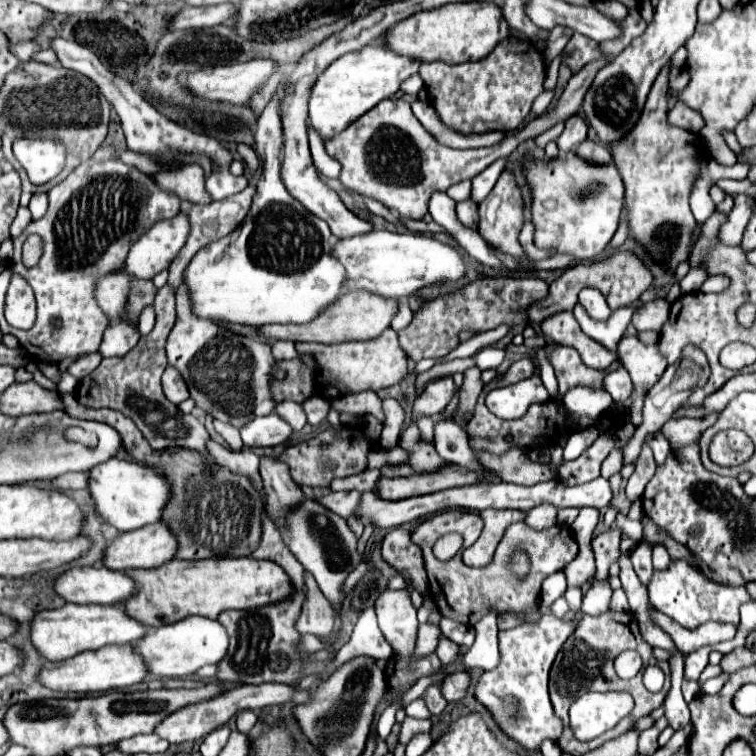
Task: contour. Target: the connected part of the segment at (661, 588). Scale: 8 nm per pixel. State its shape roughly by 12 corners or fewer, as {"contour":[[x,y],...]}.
{"contour":[[686,561],[654,571],[650,605],[686,629],[738,627],[744,587]]}

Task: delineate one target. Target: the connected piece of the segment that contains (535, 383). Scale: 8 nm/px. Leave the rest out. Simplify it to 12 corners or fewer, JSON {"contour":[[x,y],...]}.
{"contour":[[542,379],[490,391],[486,407],[499,418],[523,417],[550,395]]}

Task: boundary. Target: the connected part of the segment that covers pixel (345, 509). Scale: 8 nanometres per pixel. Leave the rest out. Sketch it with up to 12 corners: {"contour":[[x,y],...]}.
{"contour":[[340,491],[320,497],[336,515],[354,515],[358,491]]}

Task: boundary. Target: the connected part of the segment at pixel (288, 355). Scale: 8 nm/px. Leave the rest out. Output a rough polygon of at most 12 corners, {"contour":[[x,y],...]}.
{"contour":[[274,341],[274,359],[298,357],[294,343]]}

